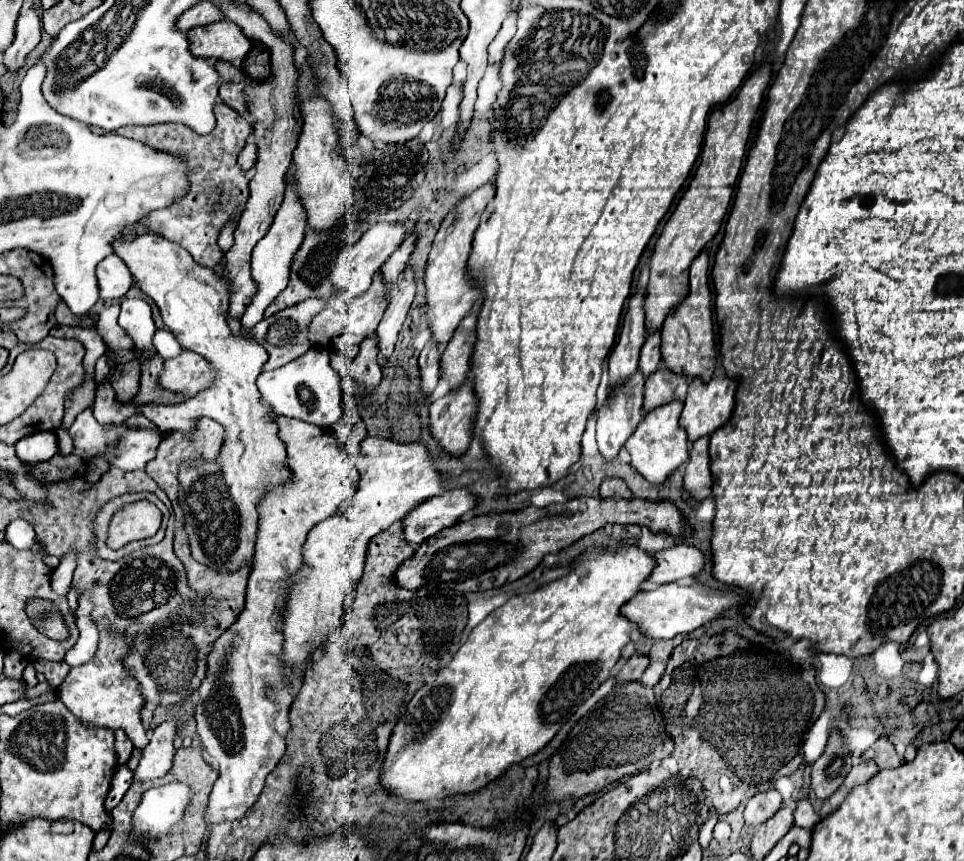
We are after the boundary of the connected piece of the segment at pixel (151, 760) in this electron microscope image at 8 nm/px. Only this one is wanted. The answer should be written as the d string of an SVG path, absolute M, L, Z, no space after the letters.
M165 721L163 725L153 729L153 737L149 745L143 749L139 767L133 773L135 783L159 779L169 773L175 757L175 747L173 747L175 735L177 735L175 721Z

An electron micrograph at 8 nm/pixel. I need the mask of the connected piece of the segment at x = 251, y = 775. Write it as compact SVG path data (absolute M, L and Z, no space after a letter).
M277 417L277 425L279 425L279 437L287 447L287 465L291 467L295 477L291 483L271 491L263 499L263 503L259 503L259 533L255 545L253 571L247 583L245 611L239 615L235 625L231 625L215 641L215 647L209 655L207 679L203 679L203 685L199 687L201 701L195 711L197 731L207 753L215 761L219 761L219 779L211 789L205 811L207 825L241 819L257 801L265 777L275 769L275 765L279 763L285 751L285 735L289 731L289 707L295 699L295 691L287 691L287 687L283 687L283 675L279 675L279 643L283 641L281 615L283 615L283 603L289 593L289 581L291 575L299 571L299 567L303 567L301 543L305 541L309 529L315 523L333 515L343 501L355 495L359 485L359 473L351 457L337 447L337 441L329 429L321 429L311 423L303 423L287 417Z

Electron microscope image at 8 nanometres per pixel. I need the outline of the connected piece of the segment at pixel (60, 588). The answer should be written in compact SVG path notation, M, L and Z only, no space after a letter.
M67 555L65 559L61 559L59 567L51 573L51 589L59 595L59 597L67 597L69 589L71 589L71 575L75 569L75 555Z

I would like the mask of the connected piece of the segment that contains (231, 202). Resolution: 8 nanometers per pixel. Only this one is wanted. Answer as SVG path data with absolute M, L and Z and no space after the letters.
M225 103L215 105L215 117L217 117L217 127L213 133L205 137L195 135L195 131L179 123L167 123L155 127L123 127L115 131L117 135L137 139L159 151L185 155L189 165L189 179L191 179L189 195L163 211L151 211L145 223L147 227L153 227L157 233L161 233L165 239L183 245L191 253L191 257L203 267L215 267L221 261L221 249L217 245L219 231L235 215L235 209L237 209L237 217L241 215L249 195L249 187L247 187L249 179L247 173L241 171L241 167L237 165L237 155L243 149L245 139L249 137L253 127Z

